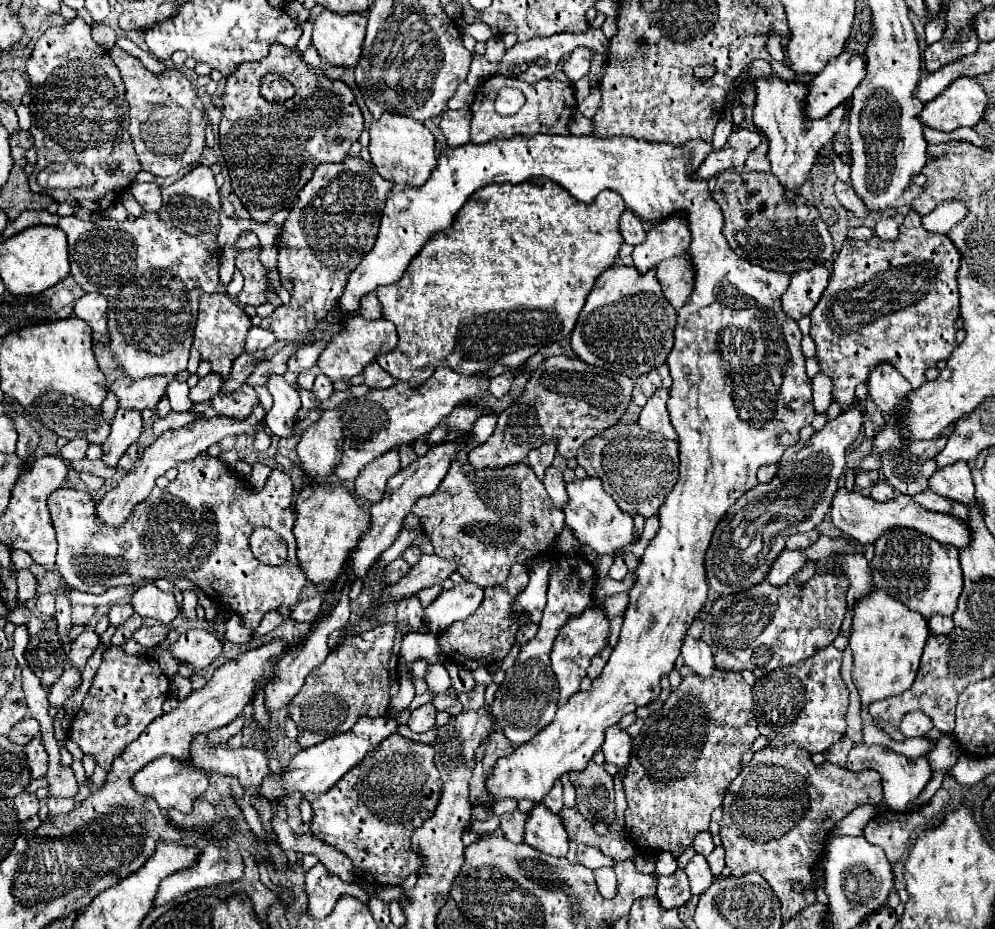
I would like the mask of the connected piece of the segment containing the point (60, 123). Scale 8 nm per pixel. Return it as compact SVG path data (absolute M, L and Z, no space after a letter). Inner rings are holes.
M76 18L64 26L48 28L26 64L30 80L30 110L34 148L38 150L38 162L30 174L30 190L50 194L56 202L68 202L72 206L106 210L120 192L140 172L138 156L128 136L128 104L124 100L124 84L116 64L108 58L108 50L100 48L92 36L90 26ZM54 162L84 162L94 170L96 184L80 190L48 190L36 184L36 176L42 168ZM110 164L118 164L116 174L108 174Z

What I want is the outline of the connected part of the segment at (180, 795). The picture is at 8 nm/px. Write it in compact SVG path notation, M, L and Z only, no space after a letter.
M160 756L156 760L152 760L150 764L146 764L136 776L134 776L134 788L136 792L148 796L148 798L154 798L158 802L160 808L176 808L184 814L188 814L192 810L192 804L194 800L208 788L208 780L210 780L210 774L206 772L200 772L196 766L188 764L188 762L180 762L172 756Z

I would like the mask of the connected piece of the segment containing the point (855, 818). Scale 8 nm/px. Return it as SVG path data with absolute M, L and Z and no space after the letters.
M858 806L844 820L840 820L840 824L836 824L830 838L836 838L836 836L860 836L864 826L868 824L868 820L872 820L874 812L876 812L876 806Z

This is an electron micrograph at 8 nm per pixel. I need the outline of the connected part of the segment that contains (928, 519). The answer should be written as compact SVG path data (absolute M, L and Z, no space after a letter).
M840 488L834 496L830 516L838 530L846 532L854 540L860 540L862 544L874 544L876 538L882 536L888 528L914 528L922 534L932 536L940 544L952 544L956 548L964 548L970 542L970 530L968 530L966 522L962 522L954 516L948 516L948 514L930 512L930 510L922 508L920 504L916 504L910 496L898 496L888 502L874 502L872 498L866 498L858 492L848 492L848 490Z

